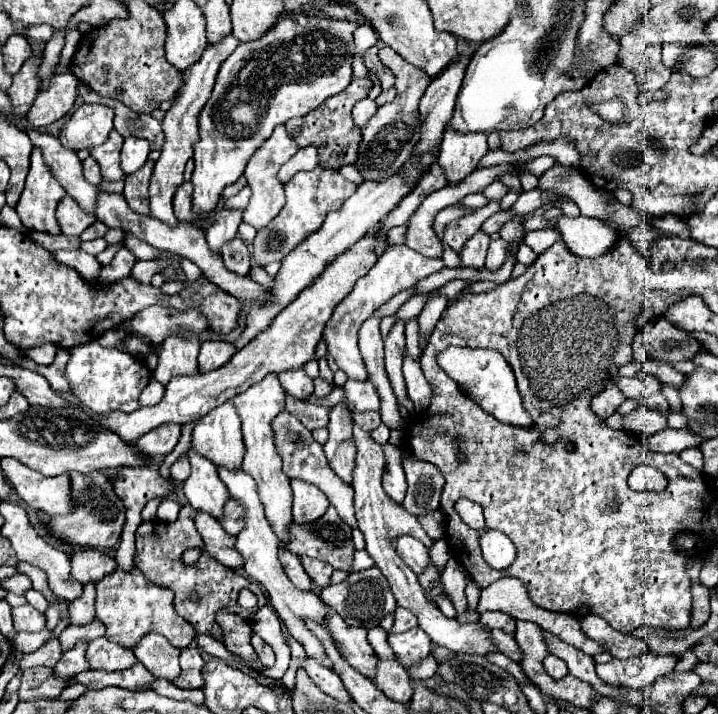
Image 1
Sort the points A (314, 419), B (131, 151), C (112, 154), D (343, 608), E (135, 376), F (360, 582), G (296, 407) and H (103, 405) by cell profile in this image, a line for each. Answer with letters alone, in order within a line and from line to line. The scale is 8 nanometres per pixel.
A G
B
C
D F
E H

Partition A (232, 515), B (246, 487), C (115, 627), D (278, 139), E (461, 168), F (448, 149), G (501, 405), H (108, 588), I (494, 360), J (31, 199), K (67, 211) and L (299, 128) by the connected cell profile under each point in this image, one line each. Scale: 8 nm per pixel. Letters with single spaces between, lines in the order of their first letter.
A
B
C H
D
E F
G I
J
K
L

